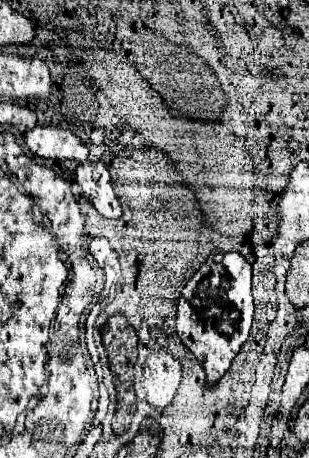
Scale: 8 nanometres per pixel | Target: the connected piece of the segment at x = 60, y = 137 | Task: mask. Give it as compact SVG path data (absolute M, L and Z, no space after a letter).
M34 127L26 133L28 149L44 159L74 159L84 163L88 159L88 147L72 133L52 127Z

